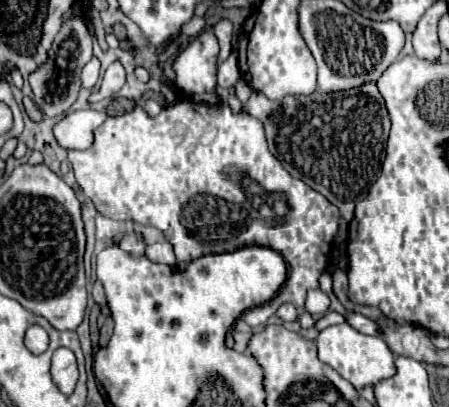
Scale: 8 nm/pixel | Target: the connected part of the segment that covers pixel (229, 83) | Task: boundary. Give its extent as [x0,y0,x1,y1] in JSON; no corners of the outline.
[218,53,240,89]

